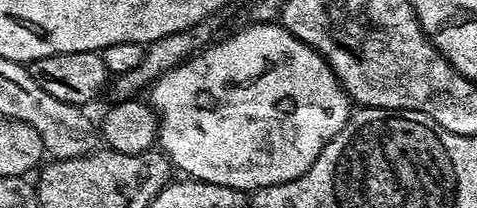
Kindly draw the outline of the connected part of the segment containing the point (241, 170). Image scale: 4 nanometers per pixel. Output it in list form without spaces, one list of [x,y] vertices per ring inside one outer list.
[[[249,23],[246,29],[233,33],[230,37],[222,36],[212,44],[193,54],[188,61],[176,65],[153,82],[147,97],[157,115],[157,135],[160,152],[169,158],[174,166],[182,169],[182,174],[198,181],[206,181],[212,185],[222,185],[228,189],[256,191],[263,187],[271,187],[279,183],[287,183],[291,179],[299,179],[319,159],[319,151],[349,122],[351,102],[345,94],[345,89],[339,79],[333,74],[333,68],[327,64],[324,57],[319,56],[307,43],[303,43],[291,31],[287,31],[280,23]]]

